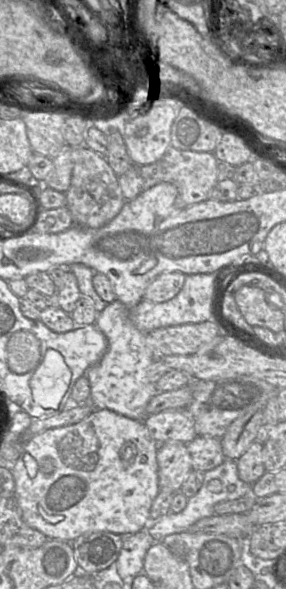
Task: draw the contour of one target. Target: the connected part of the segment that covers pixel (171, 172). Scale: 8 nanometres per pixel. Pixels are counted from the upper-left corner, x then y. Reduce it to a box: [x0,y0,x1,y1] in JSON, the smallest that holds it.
[118,146,218,209]

